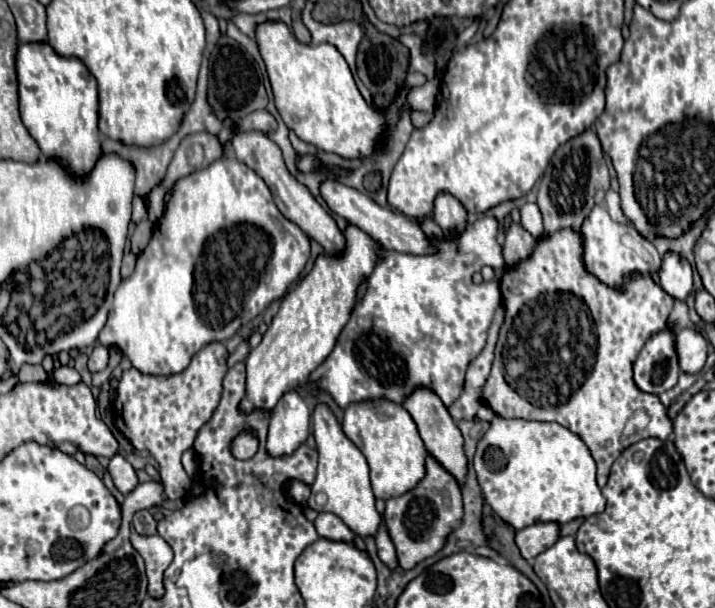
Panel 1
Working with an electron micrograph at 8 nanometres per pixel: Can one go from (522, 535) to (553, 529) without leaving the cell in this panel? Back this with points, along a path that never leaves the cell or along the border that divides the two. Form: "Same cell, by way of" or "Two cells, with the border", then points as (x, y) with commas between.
Same cell, by way of (538, 530)

